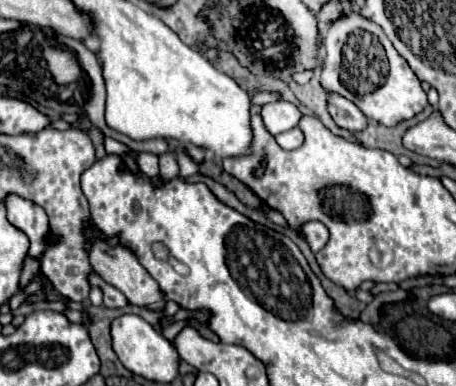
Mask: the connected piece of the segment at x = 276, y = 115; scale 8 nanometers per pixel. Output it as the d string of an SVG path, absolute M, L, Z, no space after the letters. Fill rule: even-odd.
M277 100L277 102L271 102L271 104L265 104L261 108L261 118L263 118L263 124L265 128L277 136L281 132L287 132L291 128L297 126L299 118L301 118L301 112L297 110L297 106L293 106L291 102L283 102L283 100Z

